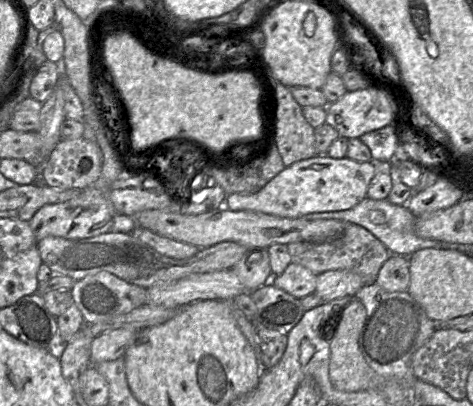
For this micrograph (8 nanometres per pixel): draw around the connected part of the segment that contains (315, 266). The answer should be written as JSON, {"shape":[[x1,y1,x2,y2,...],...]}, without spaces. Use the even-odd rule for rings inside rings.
{"shape":[[347,224,343,234,325,242,297,242,287,245,293,263,299,264,315,275,330,270,348,270,358,274,365,284,375,283,377,275,391,253,386,246,364,227]]}

